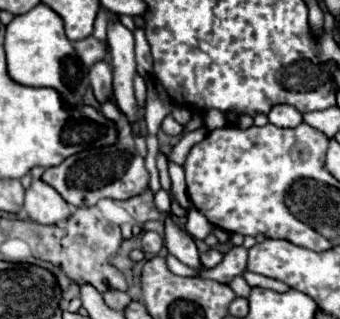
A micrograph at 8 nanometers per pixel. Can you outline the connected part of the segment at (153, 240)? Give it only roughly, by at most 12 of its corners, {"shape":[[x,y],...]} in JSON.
{"shape":[[158,233],[142,235],[142,251],[158,255],[164,239]]}

